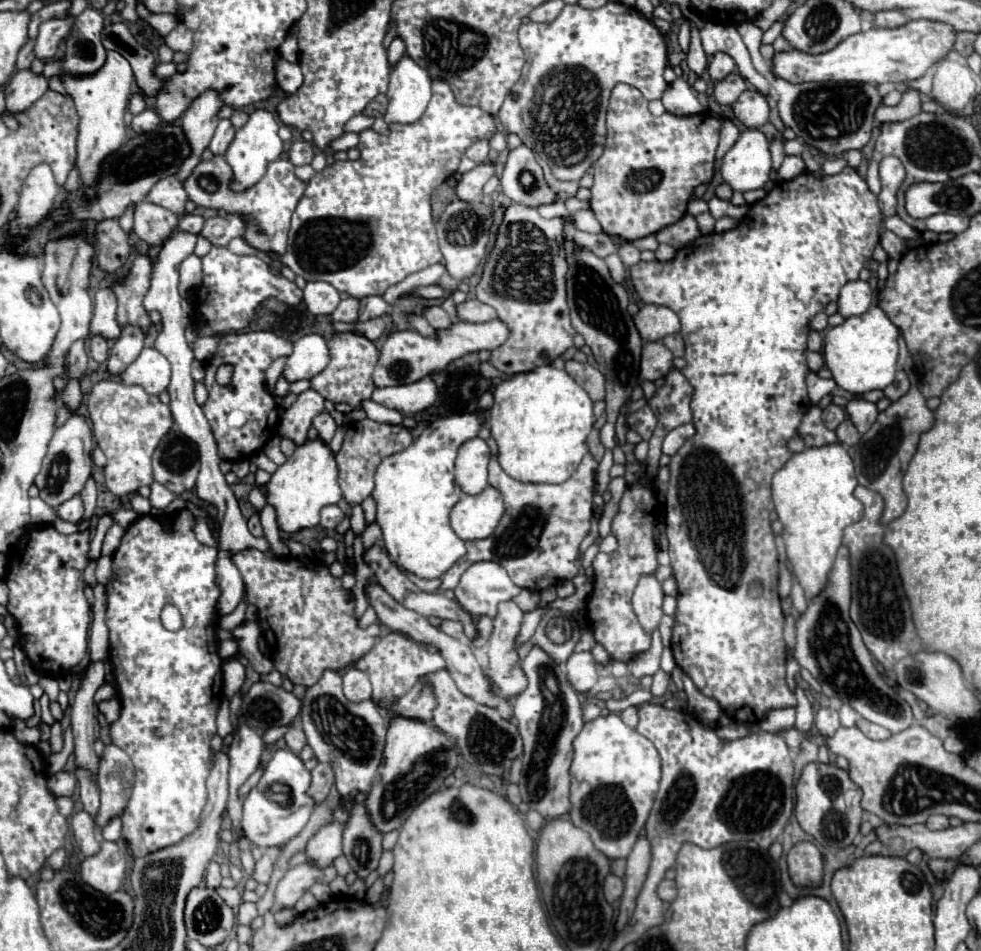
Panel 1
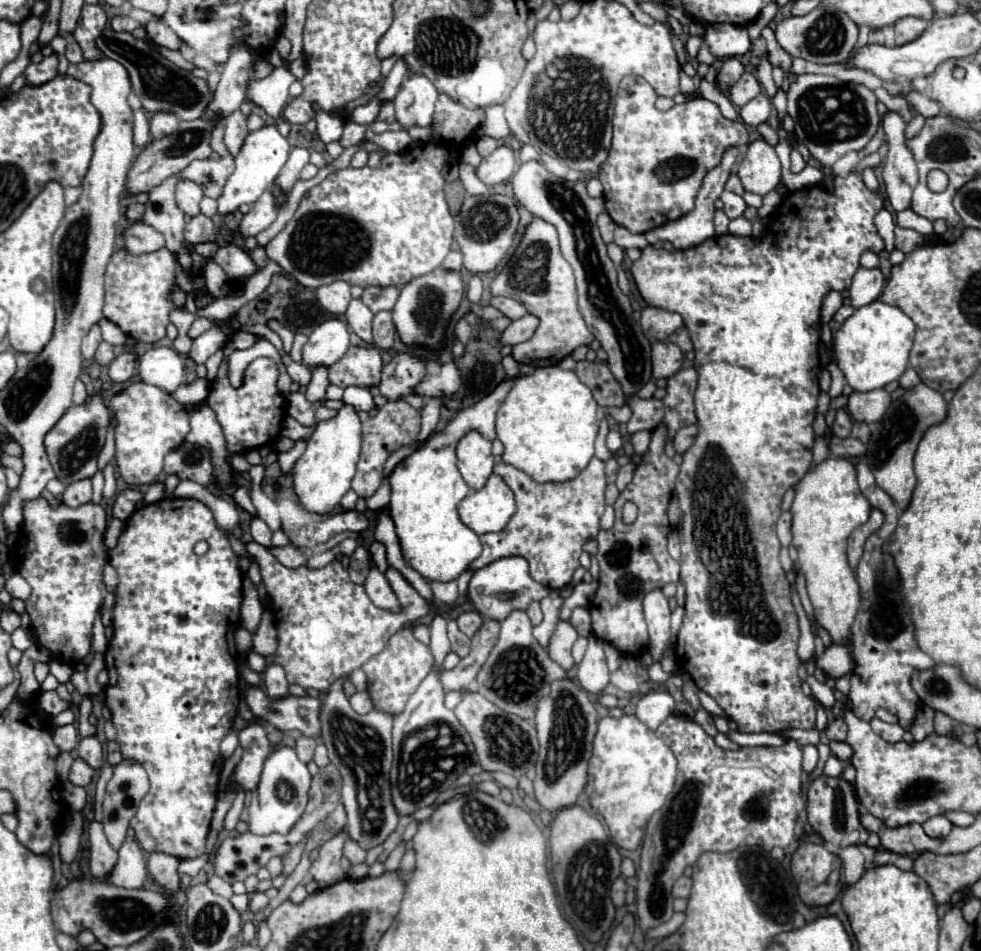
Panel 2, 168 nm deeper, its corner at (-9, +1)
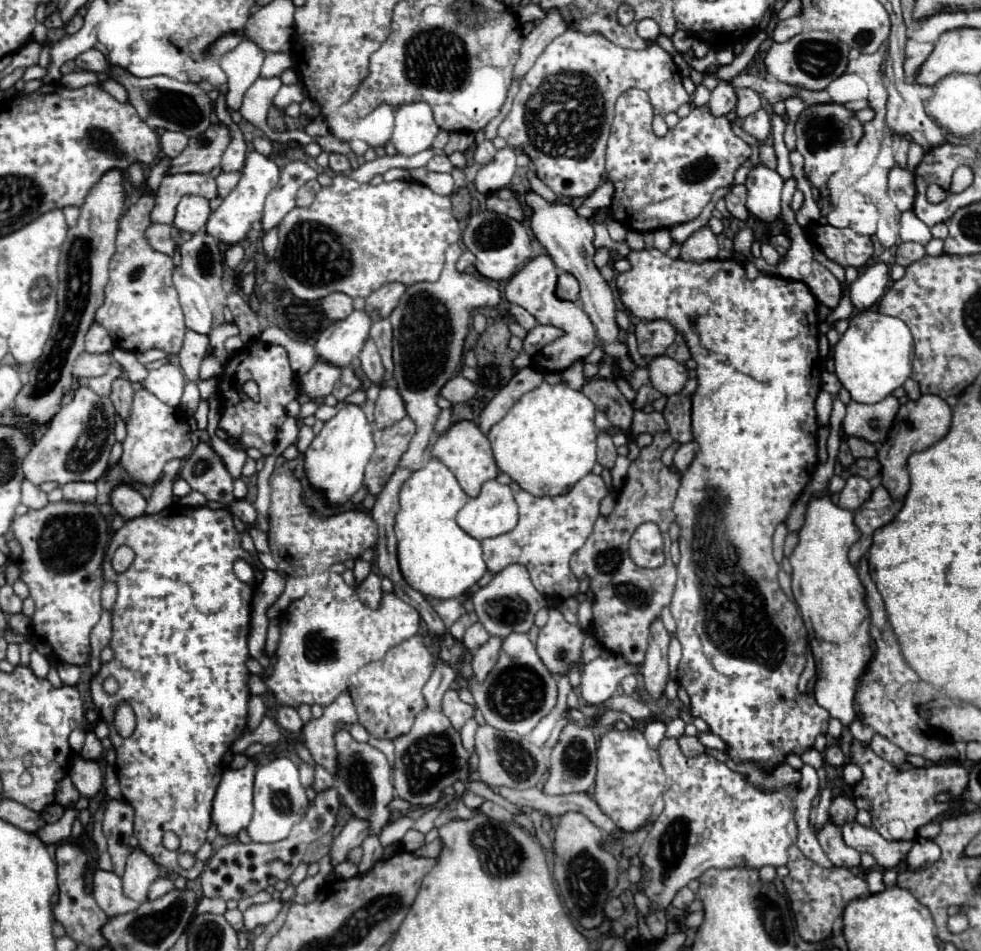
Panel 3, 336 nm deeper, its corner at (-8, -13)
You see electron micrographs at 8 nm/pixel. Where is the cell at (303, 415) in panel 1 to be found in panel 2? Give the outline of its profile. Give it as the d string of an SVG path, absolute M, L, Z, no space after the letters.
M314 367L312 369L312 379L308 383L308 391L306 391L306 397L308 401L316 403L316 401L322 401L326 399L326 387L330 385L328 381L328 367Z

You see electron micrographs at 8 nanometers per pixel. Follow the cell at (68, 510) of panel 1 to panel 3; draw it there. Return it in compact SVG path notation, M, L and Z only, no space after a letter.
M77 481L77 483L67 483L61 489L65 495L65 501L75 501L75 503L93 503L97 495L95 483Z

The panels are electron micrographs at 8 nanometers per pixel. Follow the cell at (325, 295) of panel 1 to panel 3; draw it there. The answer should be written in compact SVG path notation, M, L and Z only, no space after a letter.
M331 293L321 301L321 307L331 321L341 321L341 319L347 319L347 315L351 315L353 311L351 301L353 299L345 293Z

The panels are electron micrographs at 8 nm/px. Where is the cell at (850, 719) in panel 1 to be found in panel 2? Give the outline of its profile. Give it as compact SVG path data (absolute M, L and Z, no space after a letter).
M866 463L856 465L856 479L862 495L870 501L872 507L878 507L884 513L884 525L872 533L864 545L864 555L856 567L856 577L862 593L862 607L856 615L852 627L852 655L854 655L854 671L850 675L850 699L852 711L856 717L870 721L878 707L894 713L898 717L898 725L910 731L912 721L918 711L918 697L910 687L910 675L916 669L932 669L936 667L934 659L922 653L914 639L914 625L910 611L902 599L898 571L894 567L894 559L882 551L886 537L890 537L898 523L898 509L892 499L876 485L874 475Z

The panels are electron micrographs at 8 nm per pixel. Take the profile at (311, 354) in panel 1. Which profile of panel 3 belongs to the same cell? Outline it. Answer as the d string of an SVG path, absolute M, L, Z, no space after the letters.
M353 311L347 319L331 323L315 343L317 359L327 359L335 367L347 367L363 349L371 319L365 311Z

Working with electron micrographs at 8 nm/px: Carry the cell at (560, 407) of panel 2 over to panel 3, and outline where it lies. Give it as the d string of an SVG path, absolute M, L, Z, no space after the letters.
M543 381L537 389L525 393L511 411L491 427L491 443L497 467L507 473L521 489L531 495L561 495L579 479L591 473L595 465L595 407L567 383L551 385Z

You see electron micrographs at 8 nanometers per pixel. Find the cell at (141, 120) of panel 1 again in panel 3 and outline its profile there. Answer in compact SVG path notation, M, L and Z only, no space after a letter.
M163 131L161 137L159 137L159 143L161 143L161 151L165 157L177 157L185 145L187 145L187 137L183 133L177 133L177 131Z

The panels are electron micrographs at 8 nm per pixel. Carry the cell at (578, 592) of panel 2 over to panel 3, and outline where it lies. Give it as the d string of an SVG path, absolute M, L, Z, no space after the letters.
M557 609L549 611L549 621L539 631L537 653L551 673L567 673L569 665L579 663L583 631L563 619Z

